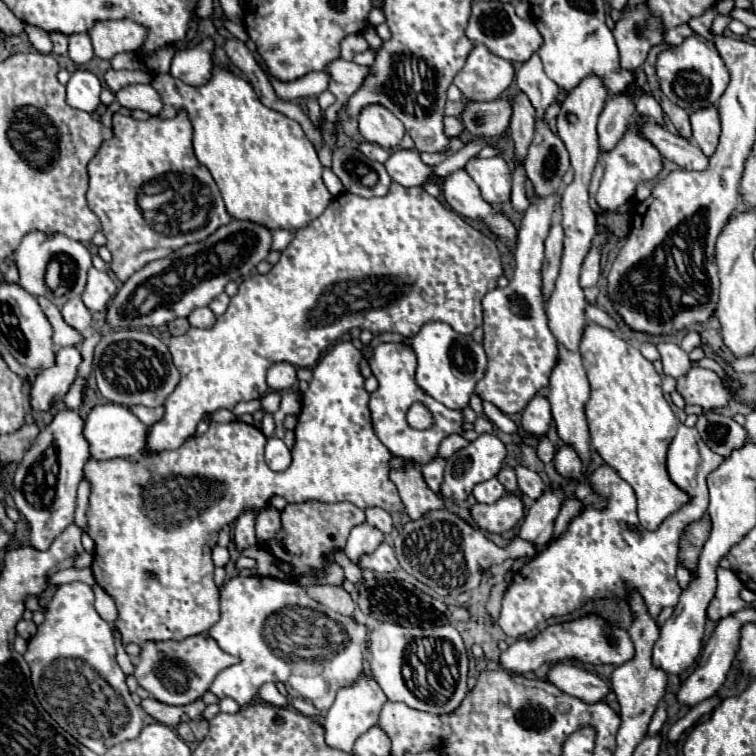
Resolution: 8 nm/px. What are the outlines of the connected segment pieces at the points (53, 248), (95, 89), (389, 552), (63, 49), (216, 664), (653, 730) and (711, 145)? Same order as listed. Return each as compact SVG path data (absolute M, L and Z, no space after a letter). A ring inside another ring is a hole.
M35 230L35 232L29 232L29 234L21 240L19 248L15 250L15 262L17 262L17 268L19 268L19 284L21 284L27 292L31 292L33 296L45 296L45 298L53 300L53 304L63 306L69 298L75 298L75 296L81 296L81 294L83 294L85 282L87 282L87 270L91 268L91 254L89 254L89 250L87 250L81 242L77 242L77 240L73 240L73 238L65 236L65 234L59 234L59 232L57 232L57 234L45 234L45 232ZM57 254L67 254L71 260L77 262L77 282L75 282L75 286L71 288L71 292L69 292L69 294L63 294L63 296L55 296L55 294L47 288L47 284L45 284L45 280L43 280L45 268L47 268L49 260L51 260L53 256L57 256Z
M75 70L67 82L67 104L83 110L83 112L95 112L95 108L101 104L101 82L99 78L89 70Z
M383 542L383 544L377 548L377 552L373 552L373 554L363 554L363 556L359 558L359 568L363 568L363 570L393 572L397 566L399 566L399 564L397 564L395 552L393 552L393 548L391 548L387 542Z
M53 32L51 40L53 40L53 54L55 56L67 56L67 36L61 32Z
M197 634L183 642L149 642L141 648L139 662L135 666L135 678L153 698L165 704L183 706L199 700L215 680L215 676L237 660L223 652L209 634Z
M661 702L661 704L657 706L657 710L655 710L655 714L653 714L651 722L649 722L649 728L647 728L647 736L657 736L657 734L661 732L661 726L663 726L665 718L667 718L667 714L665 714L665 704Z
M709 106L709 108L701 108L701 110L693 110L689 120L691 120L695 142L707 156L711 156L715 152L715 148L719 144L719 136L721 136L719 108Z

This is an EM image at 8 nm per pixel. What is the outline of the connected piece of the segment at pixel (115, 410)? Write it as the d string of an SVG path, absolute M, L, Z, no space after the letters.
M101 404L95 406L83 428L83 436L89 442L89 458L91 460L113 460L113 458L137 458L145 448L147 426L137 420L127 406L121 404Z

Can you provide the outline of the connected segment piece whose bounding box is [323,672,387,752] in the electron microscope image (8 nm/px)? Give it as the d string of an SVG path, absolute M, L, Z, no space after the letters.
M361 672L359 678L351 686L343 686L337 692L337 698L335 698L333 706L329 708L329 712L325 716L325 722L323 722L325 742L331 748L351 752L355 740L379 722L379 714L381 714L381 708L383 708L385 702L387 702L387 696L385 696L385 692L381 692L381 686L373 678L373 674L371 672Z

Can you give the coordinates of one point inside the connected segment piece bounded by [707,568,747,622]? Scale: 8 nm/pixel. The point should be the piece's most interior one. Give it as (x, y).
(726, 601)

